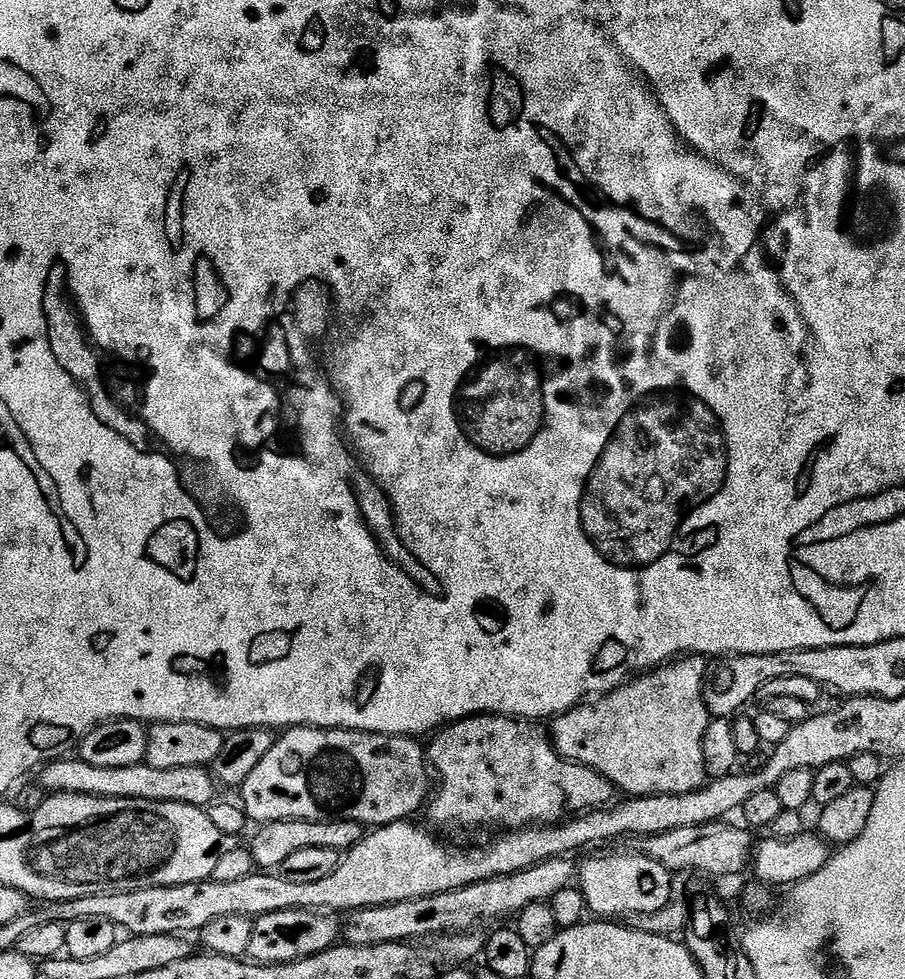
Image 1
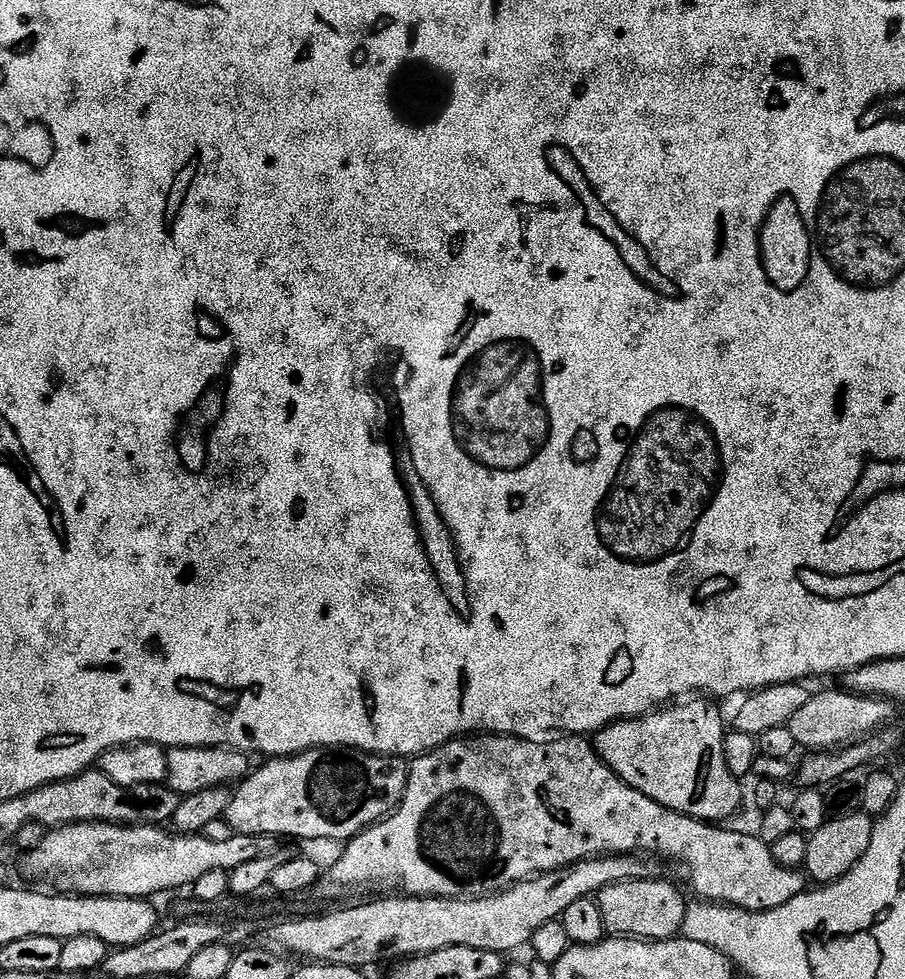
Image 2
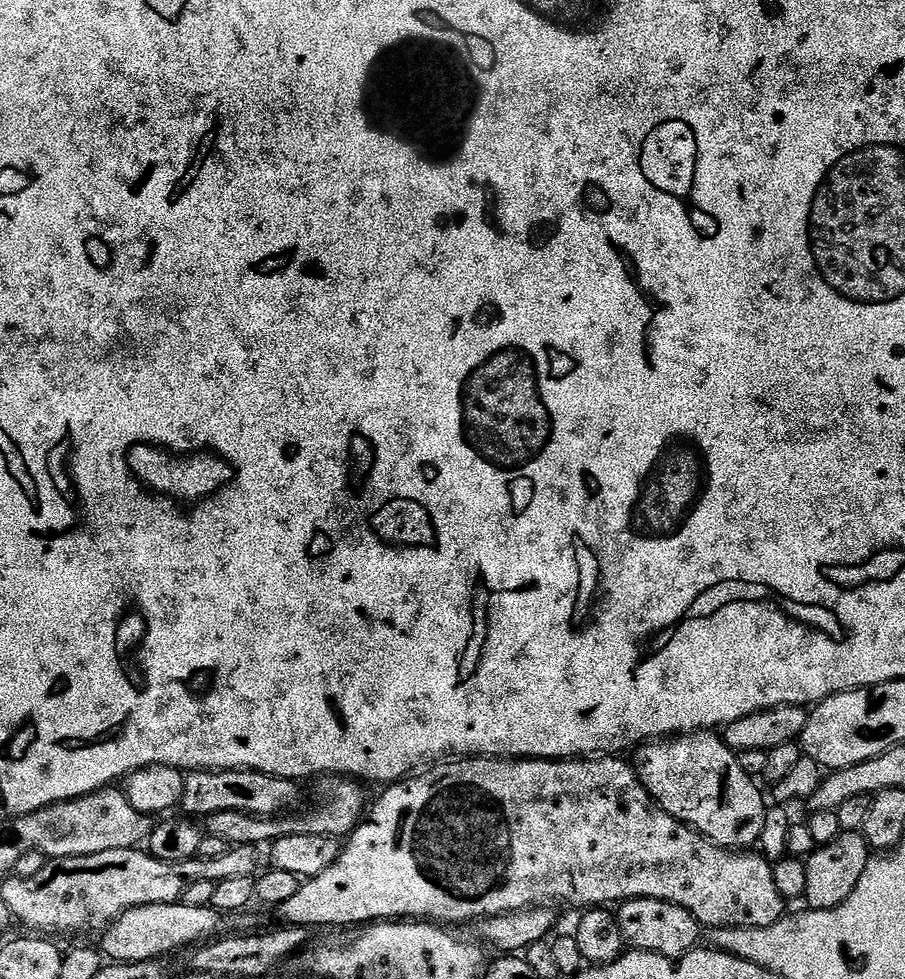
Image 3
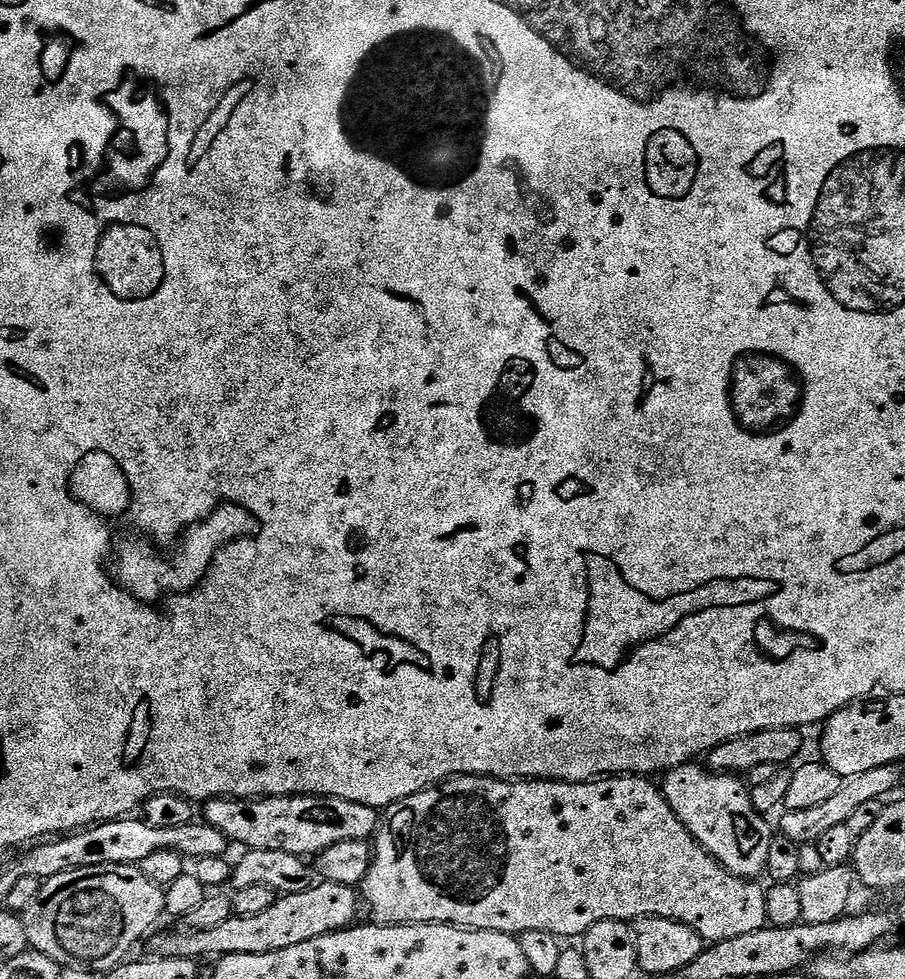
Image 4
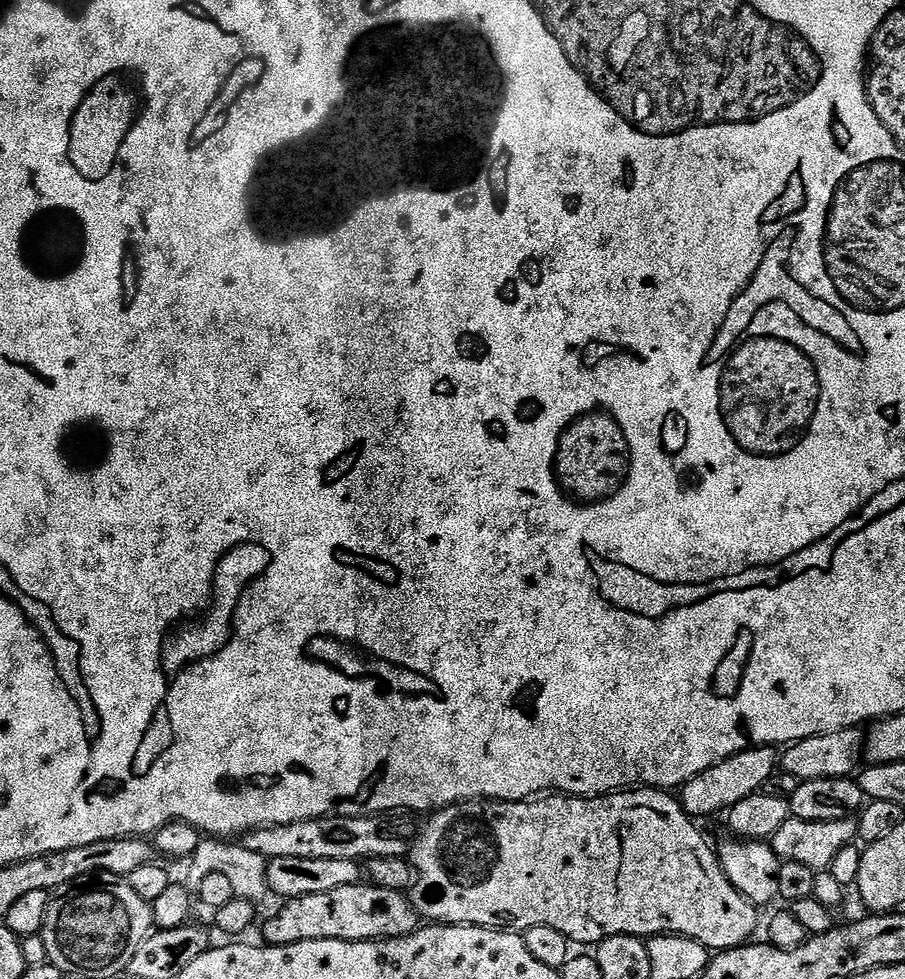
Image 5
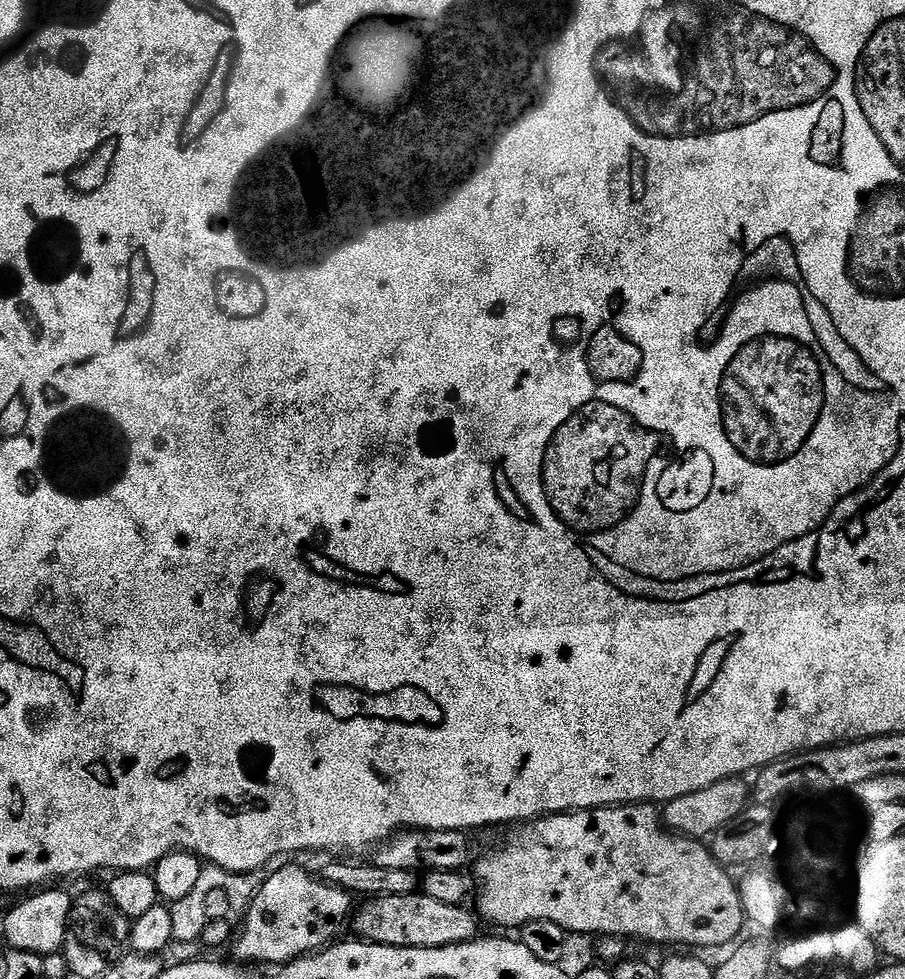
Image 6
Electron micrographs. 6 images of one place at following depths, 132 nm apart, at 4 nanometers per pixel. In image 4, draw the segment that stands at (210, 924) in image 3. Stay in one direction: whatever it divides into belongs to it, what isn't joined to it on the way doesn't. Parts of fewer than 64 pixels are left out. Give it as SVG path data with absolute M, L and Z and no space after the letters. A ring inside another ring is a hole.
M325 880L301 892L281 895L274 906L262 910L262 914L234 914L213 928L183 930L172 932L169 936L153 935L151 940L156 947L153 949L161 956L219 958L230 954L270 954L274 950L286 950L286 946L298 946L298 942L310 942L310 938L322 938L331 932L353 927L360 908L362 912L362 900L356 888Z

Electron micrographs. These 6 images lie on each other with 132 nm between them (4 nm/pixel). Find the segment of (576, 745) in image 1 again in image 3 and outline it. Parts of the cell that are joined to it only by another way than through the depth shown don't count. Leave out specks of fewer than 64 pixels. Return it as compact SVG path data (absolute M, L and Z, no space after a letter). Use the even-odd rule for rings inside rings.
M712 730L686 732L683 736L661 738L655 742L641 744L635 749L634 756L636 777L660 808L669 812L674 819L696 829L717 848L748 850L759 845L766 802L759 786L756 785L759 783L748 776L746 770L742 770L739 755L729 748L723 735Z

